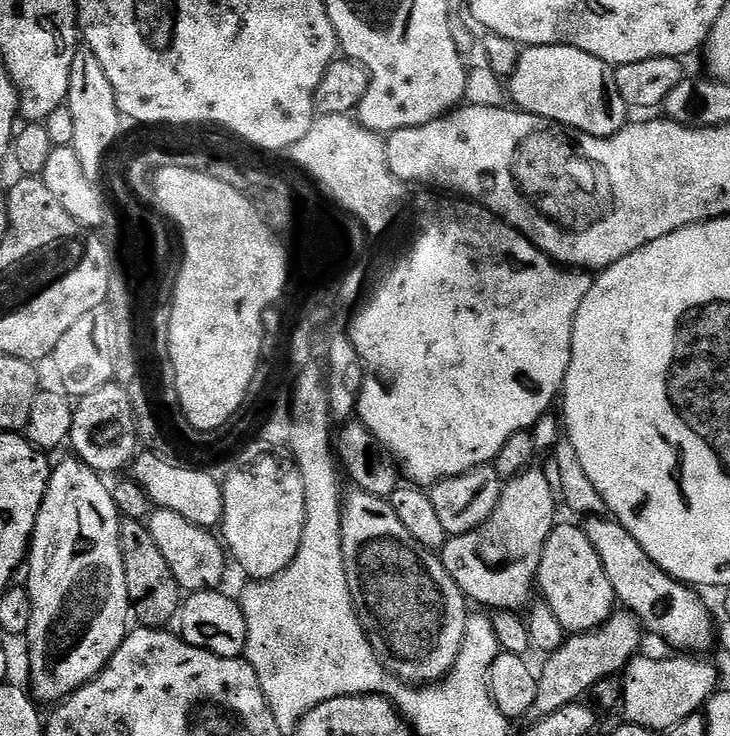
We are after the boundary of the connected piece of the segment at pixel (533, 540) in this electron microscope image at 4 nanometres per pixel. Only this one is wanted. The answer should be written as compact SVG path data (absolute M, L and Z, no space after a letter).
M543 467L526 468L523 472L516 473L501 487L498 506L494 514L490 514L490 518L482 522L482 526L447 540L444 547L439 549L440 561L444 563L450 578L454 578L454 582L464 591L469 601L476 603L477 600L478 603L485 604L488 607L485 609L488 610L520 612L523 604L527 605L533 599L531 596L532 592L534 596L534 585L540 574L542 550L558 523L556 504L558 497L554 494L554 490L550 490L550 482Z

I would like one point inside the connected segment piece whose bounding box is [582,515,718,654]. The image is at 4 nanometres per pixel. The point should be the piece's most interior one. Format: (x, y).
(670, 609)

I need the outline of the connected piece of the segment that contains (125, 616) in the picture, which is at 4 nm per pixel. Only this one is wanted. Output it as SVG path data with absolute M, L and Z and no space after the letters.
M75 458L55 465L32 531L26 557L26 587L34 610L30 614L26 641L28 676L32 679L30 692L41 705L55 706L90 683L108 665L110 658L114 658L130 631L126 569L119 542L122 515L115 506L113 489L104 485L104 480L101 473Z

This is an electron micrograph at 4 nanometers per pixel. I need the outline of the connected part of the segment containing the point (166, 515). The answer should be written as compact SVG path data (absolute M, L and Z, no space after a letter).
M156 508L146 520L146 525L185 593L211 592L221 587L228 564L230 568L230 560L225 545L217 537L216 541L209 529L194 526L194 522L182 518L182 514L174 514L174 510L165 508Z

